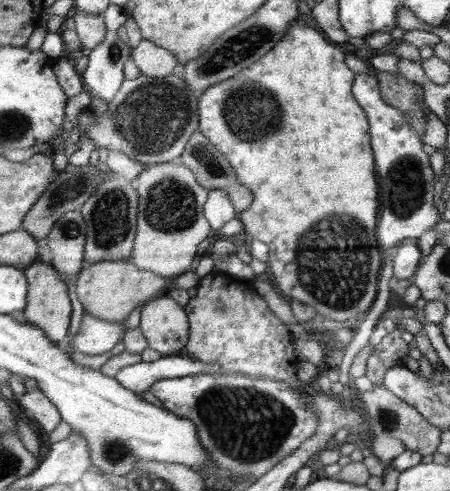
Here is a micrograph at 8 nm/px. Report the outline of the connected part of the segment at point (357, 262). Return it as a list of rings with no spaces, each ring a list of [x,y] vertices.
[[[291,23],[285,36],[278,41],[265,57],[261,57],[257,63],[253,63],[247,73],[237,73],[222,83],[213,85],[198,97],[199,127],[198,131],[209,139],[209,143],[215,147],[218,153],[229,163],[234,170],[235,177],[241,185],[253,192],[253,203],[249,209],[237,213],[239,223],[243,225],[242,231],[253,239],[263,241],[269,247],[269,270],[277,287],[289,296],[291,300],[307,303],[317,309],[317,313],[325,318],[335,321],[347,321],[348,319],[363,317],[367,313],[377,295],[377,284],[380,279],[380,271],[383,261],[381,251],[377,247],[377,195],[380,193],[375,165],[373,165],[373,153],[369,143],[369,125],[363,108],[353,99],[352,86],[355,73],[345,64],[347,52],[341,48],[333,47],[331,41],[320,34],[319,31],[305,25]]]

